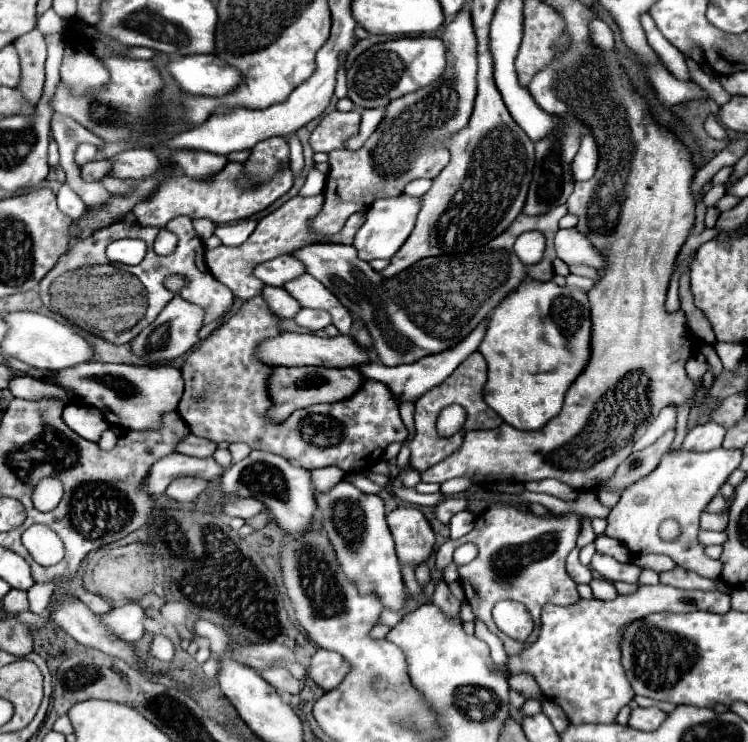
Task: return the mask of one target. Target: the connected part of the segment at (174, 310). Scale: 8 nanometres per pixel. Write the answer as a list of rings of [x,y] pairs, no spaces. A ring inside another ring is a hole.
[[[175,296],[165,308],[163,312],[157,316],[157,320],[153,324],[149,324],[147,328],[141,330],[139,336],[135,336],[129,346],[131,352],[147,362],[171,362],[173,358],[185,354],[187,350],[193,348],[193,344],[199,342],[197,332],[201,330],[201,322],[203,322],[203,310],[199,306],[193,306],[191,302],[185,302],[183,298]]]

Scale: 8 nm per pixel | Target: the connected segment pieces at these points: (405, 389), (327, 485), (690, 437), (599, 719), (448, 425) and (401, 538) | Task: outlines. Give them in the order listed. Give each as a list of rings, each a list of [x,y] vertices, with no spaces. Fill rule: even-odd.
[[[485,322],[477,324],[477,326],[475,326],[459,344],[455,344],[453,348],[447,348],[447,350],[443,350],[443,352],[439,352],[439,354],[425,356],[425,358],[421,358],[421,360],[413,362],[413,364],[401,364],[401,366],[389,368],[389,366],[383,366],[383,364],[379,364],[379,362],[365,362],[365,364],[359,364],[357,370],[359,370],[361,374],[369,374],[369,378],[373,378],[373,380],[385,382],[385,384],[393,390],[393,394],[395,394],[399,400],[413,400],[413,402],[415,402],[421,394],[425,394],[429,388],[437,386],[443,378],[447,378],[447,376],[457,368],[457,364],[461,364],[461,360],[465,360],[465,356],[469,356],[471,352],[475,352],[477,346],[481,344],[483,336],[485,336]]]
[[[319,468],[319,470],[313,470],[311,476],[313,476],[315,490],[319,494],[327,494],[333,486],[337,486],[343,480],[345,472],[339,468]]]
[[[715,422],[697,424],[685,436],[685,442],[683,442],[681,450],[685,450],[685,452],[709,452],[709,450],[721,446],[723,436],[725,436],[725,428],[715,424]]]
[[[665,584],[655,586],[639,586],[635,594],[629,596],[617,596],[613,602],[601,602],[597,598],[593,600],[581,600],[577,606],[545,606],[541,614],[541,634],[539,640],[523,650],[519,656],[509,658],[509,674],[519,672],[531,672],[543,690],[543,696],[559,704],[569,722],[573,726],[579,724],[615,724],[619,710],[631,702],[635,696],[629,680],[625,678],[625,670],[621,666],[621,652],[619,652],[619,640],[621,640],[621,626],[625,622],[633,622],[645,614],[653,612],[695,612],[695,610],[709,610],[717,614],[725,614],[731,610],[731,596],[727,592],[705,592],[705,590],[681,590]]]
[[[453,404],[453,408],[445,408],[437,416],[437,432],[455,434],[463,426],[463,413],[466,413],[465,410],[457,404]]]
[[[395,508],[387,516],[387,524],[391,526],[397,558],[403,566],[415,568],[427,562],[435,546],[435,534],[419,508]]]

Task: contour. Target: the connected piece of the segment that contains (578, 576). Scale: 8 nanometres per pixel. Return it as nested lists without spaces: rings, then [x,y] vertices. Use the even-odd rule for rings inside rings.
[[[575,548],[575,550],[569,554],[569,558],[567,558],[567,572],[569,572],[569,576],[571,576],[577,584],[589,584],[589,582],[593,580],[591,570],[589,570],[587,566],[583,566],[577,556],[579,556],[579,548]]]

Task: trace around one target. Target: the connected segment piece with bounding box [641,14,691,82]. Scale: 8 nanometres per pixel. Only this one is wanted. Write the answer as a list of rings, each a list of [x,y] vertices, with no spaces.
[[[649,14],[641,16],[641,26],[647,34],[647,40],[651,44],[651,48],[659,54],[659,58],[663,60],[663,64],[667,66],[667,70],[681,82],[691,82],[691,74],[685,62],[685,56],[661,34],[661,30],[657,28],[655,20]]]

